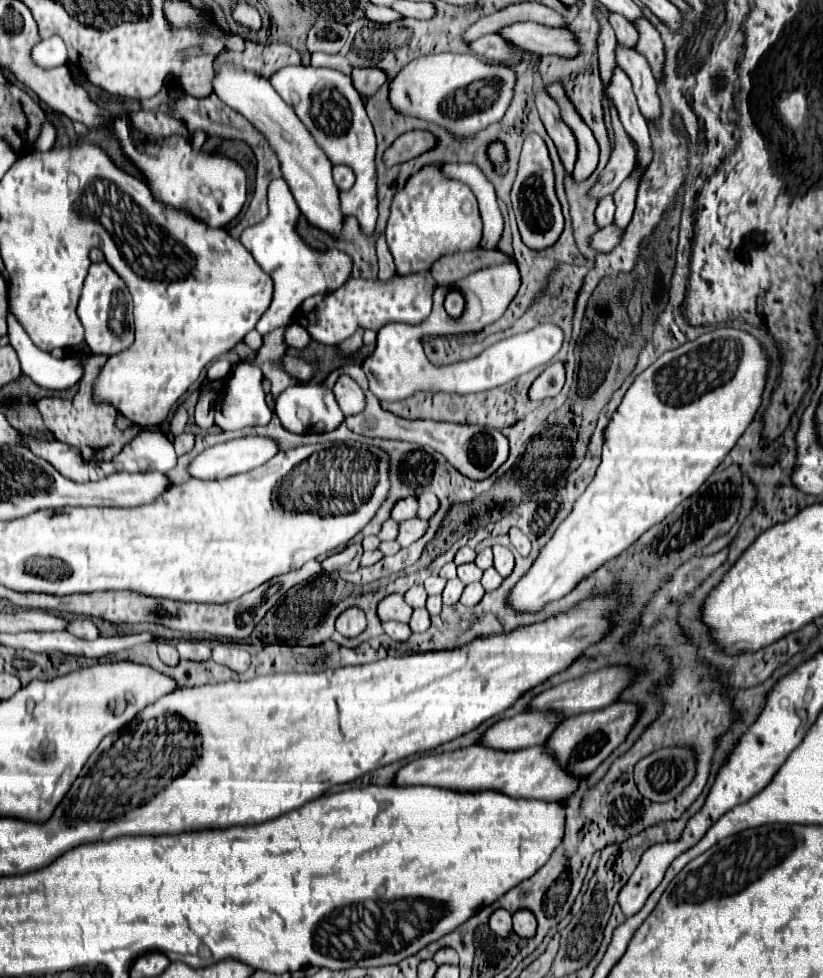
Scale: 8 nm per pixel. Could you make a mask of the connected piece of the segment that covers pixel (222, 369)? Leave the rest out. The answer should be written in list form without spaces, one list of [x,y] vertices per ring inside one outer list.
[[[219,358],[219,360],[215,360],[215,362],[209,366],[207,376],[209,376],[211,380],[213,380],[213,378],[223,378],[223,376],[227,376],[229,368],[231,368],[231,362],[225,360],[225,358]]]

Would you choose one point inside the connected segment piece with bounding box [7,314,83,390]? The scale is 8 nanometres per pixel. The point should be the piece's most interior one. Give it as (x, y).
(48, 372)

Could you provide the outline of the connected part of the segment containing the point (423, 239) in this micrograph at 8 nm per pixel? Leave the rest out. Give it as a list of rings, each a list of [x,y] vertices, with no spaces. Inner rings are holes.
[[[427,164],[407,180],[403,190],[393,196],[385,232],[389,250],[395,258],[397,274],[407,276],[429,270],[431,264],[445,254],[477,248],[483,234],[483,222],[471,188],[459,180],[451,180],[449,176],[445,176],[441,164]],[[463,200],[473,202],[471,214],[461,212]]]

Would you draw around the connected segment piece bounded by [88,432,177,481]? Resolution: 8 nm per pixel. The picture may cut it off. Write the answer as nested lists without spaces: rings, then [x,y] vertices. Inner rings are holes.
[[[141,432],[133,438],[119,456],[111,462],[88,463],[89,479],[97,481],[105,474],[127,470],[127,472],[169,472],[177,464],[173,444],[162,432]]]

